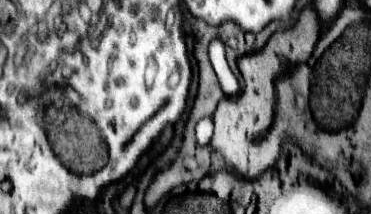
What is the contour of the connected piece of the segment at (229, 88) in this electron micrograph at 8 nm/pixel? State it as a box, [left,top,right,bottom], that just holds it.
[212,63,240,97]

